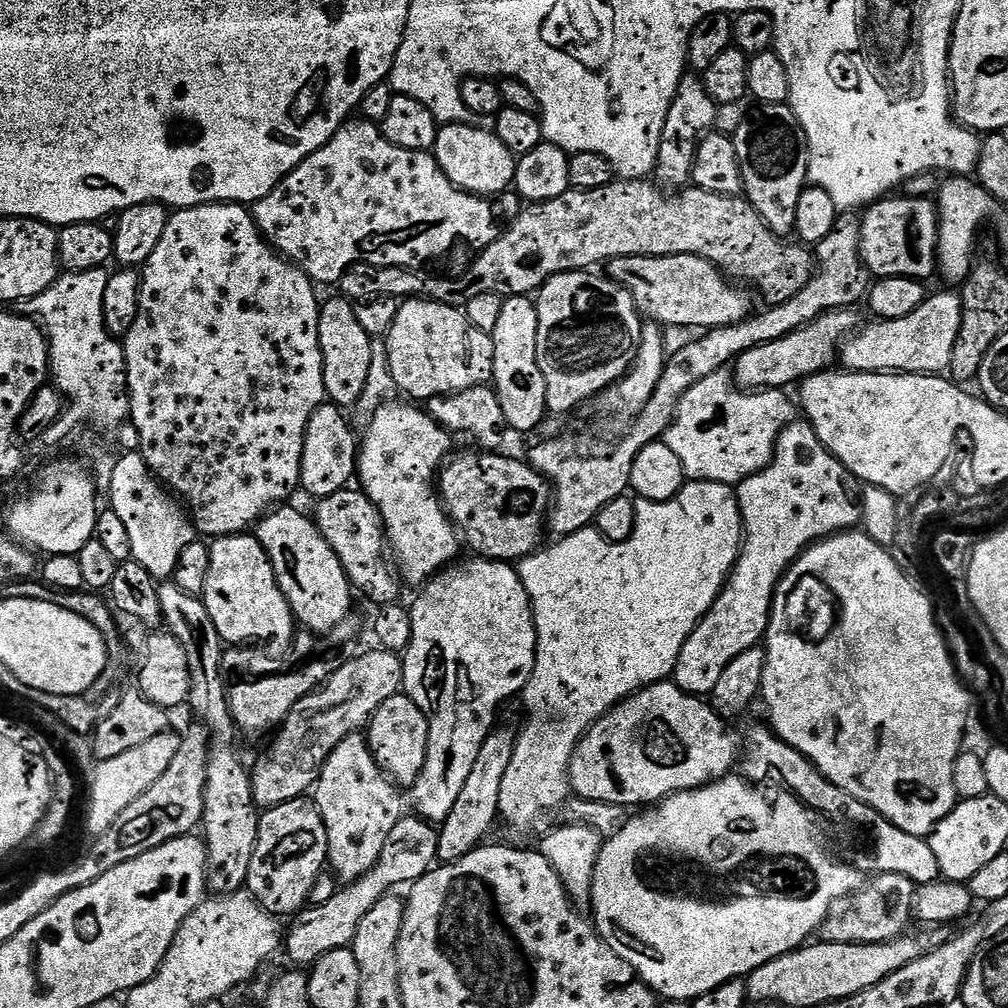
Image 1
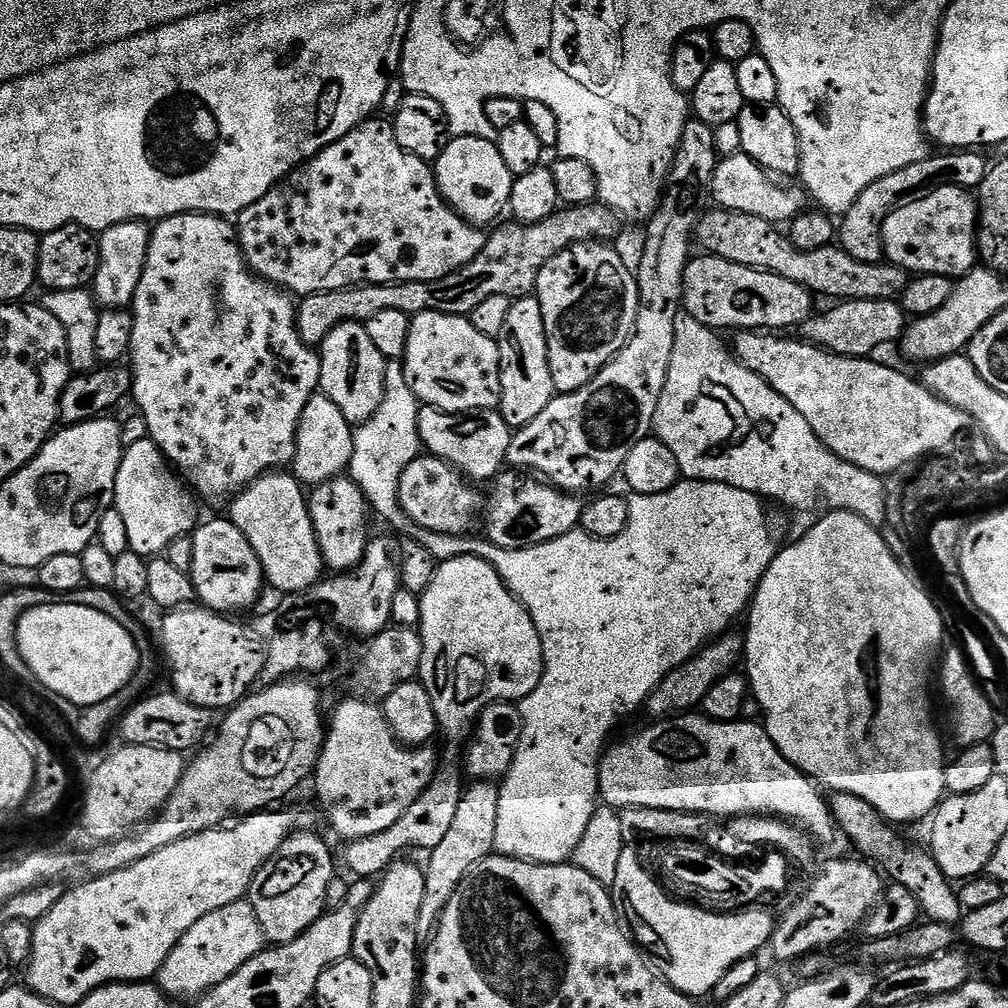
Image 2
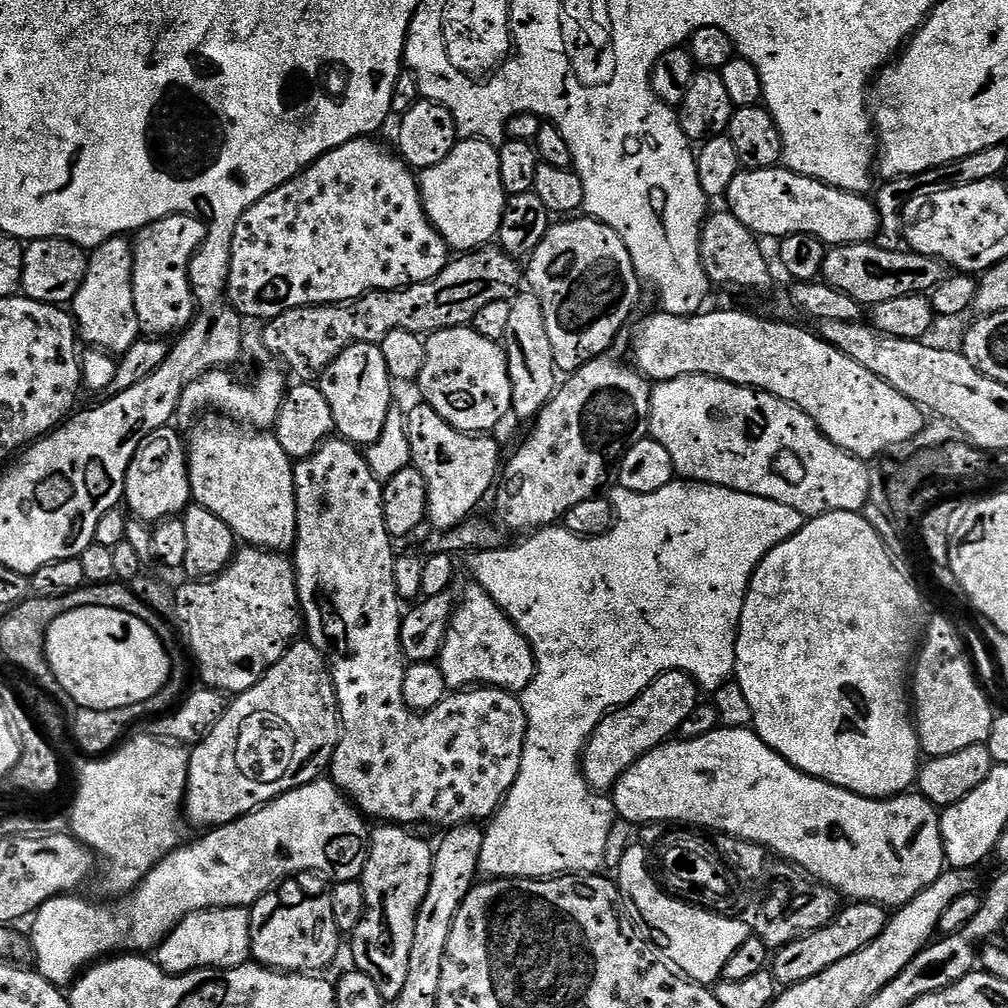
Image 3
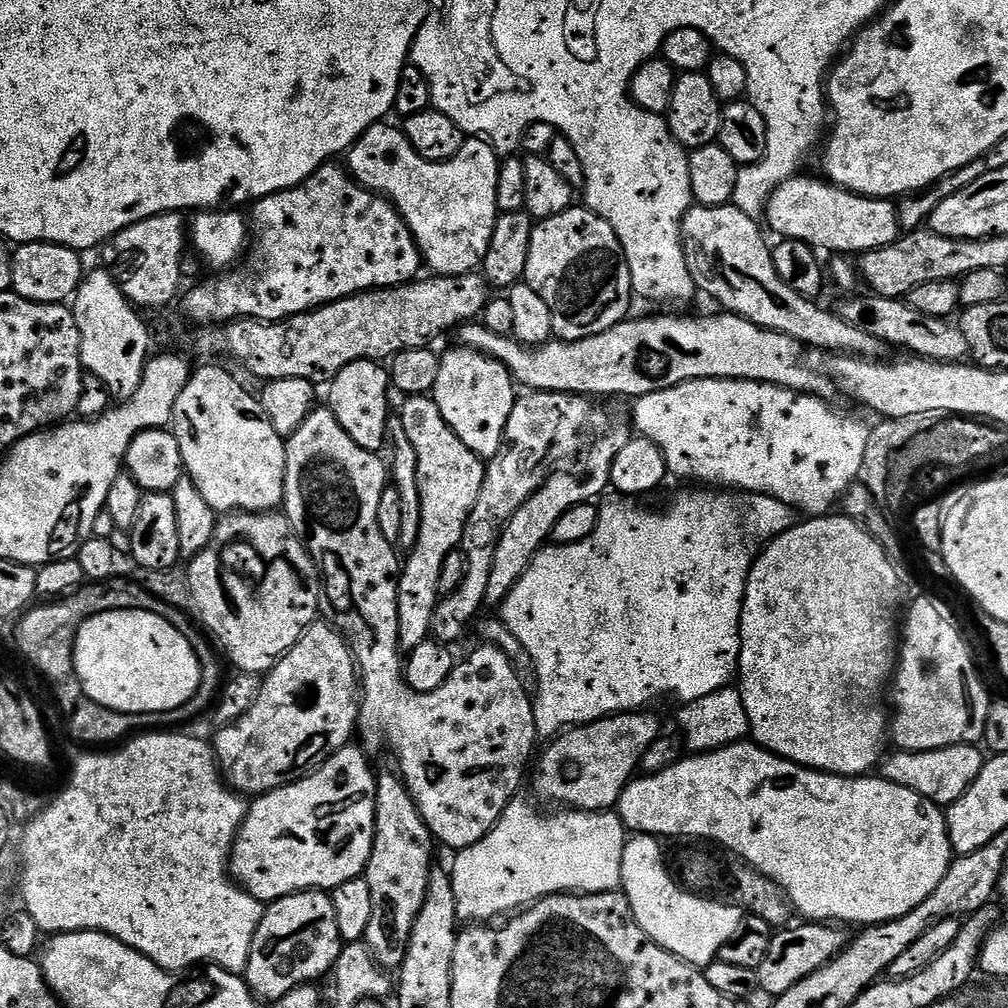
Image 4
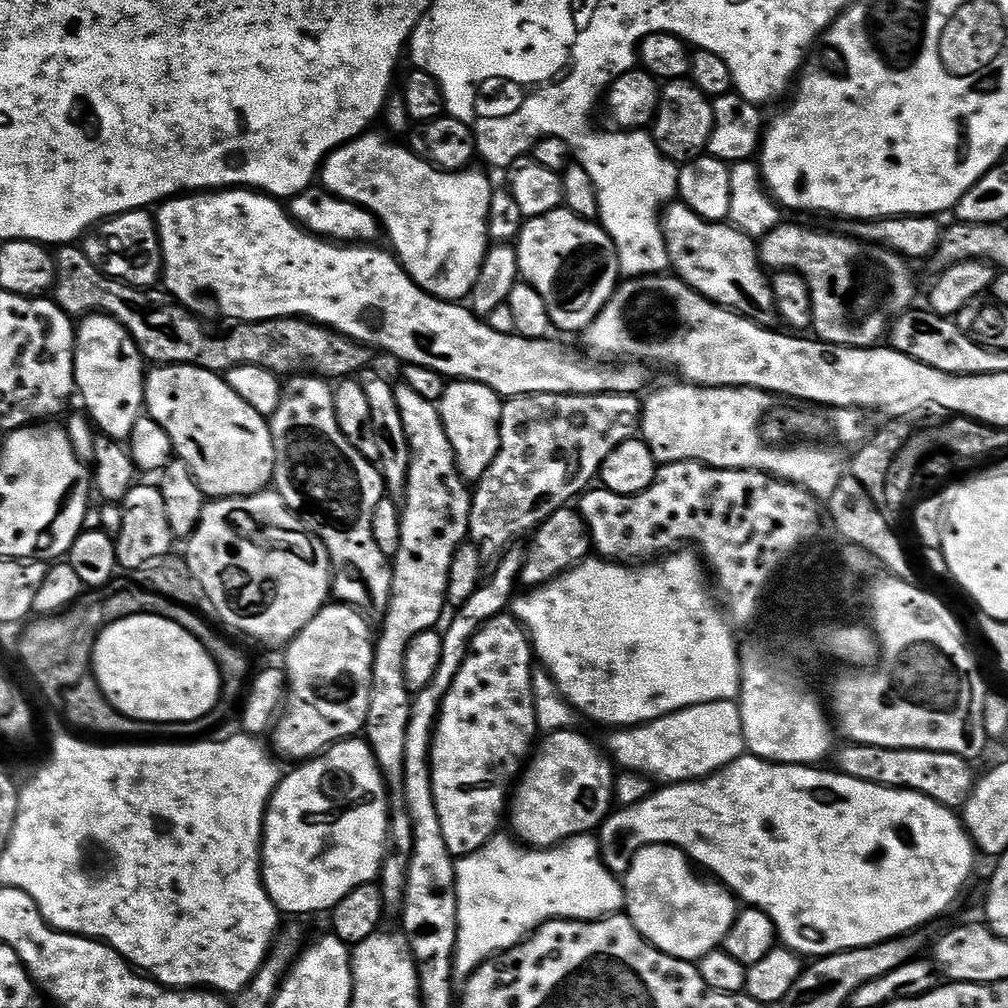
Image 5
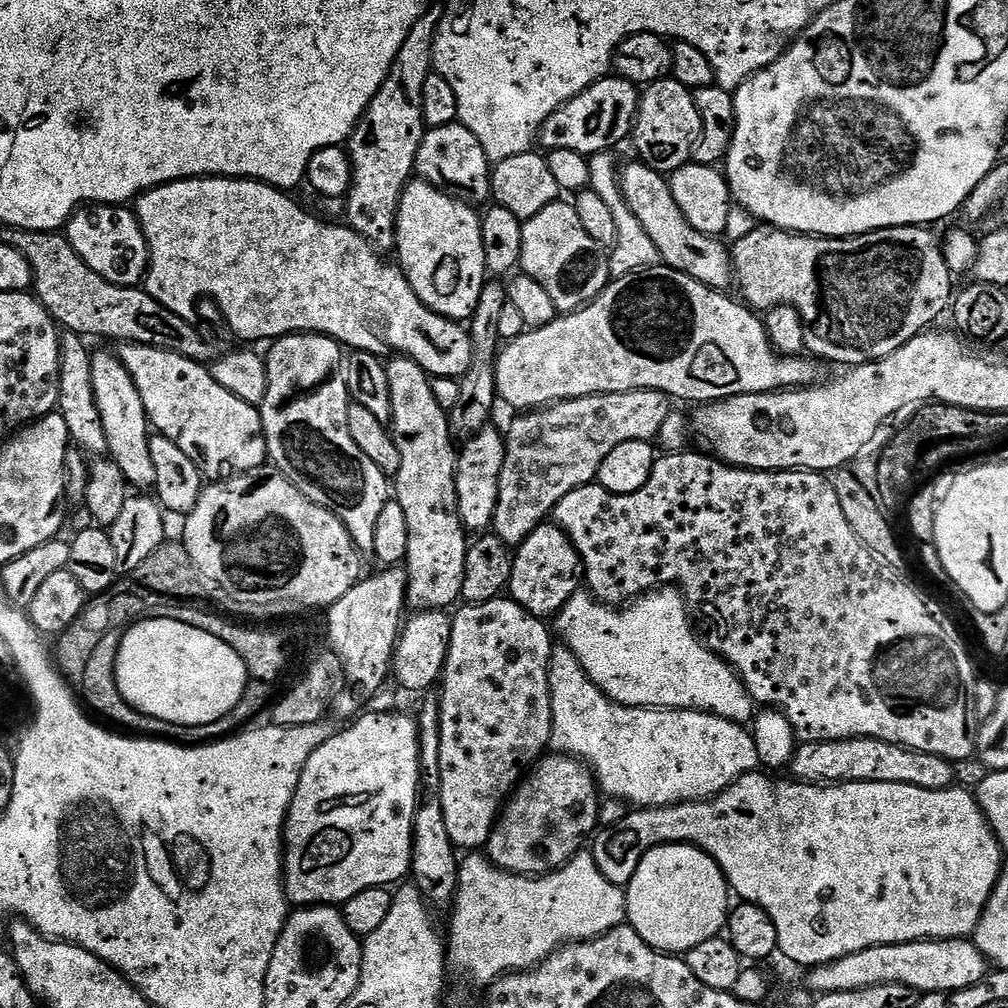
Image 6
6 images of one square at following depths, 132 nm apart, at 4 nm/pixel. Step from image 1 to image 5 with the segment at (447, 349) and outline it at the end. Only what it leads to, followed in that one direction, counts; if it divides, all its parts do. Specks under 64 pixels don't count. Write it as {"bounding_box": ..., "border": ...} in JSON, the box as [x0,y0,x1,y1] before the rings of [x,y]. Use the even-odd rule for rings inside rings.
{"bounding_box":[438,380,504,482],"border":[[[452,380],[445,383],[438,407],[446,430],[446,438],[450,438],[450,446],[454,450],[456,468],[460,476],[466,482],[480,480],[482,474],[490,470],[490,462],[494,462],[498,454],[504,400],[494,390],[490,390],[490,386],[482,386],[482,382]]]}

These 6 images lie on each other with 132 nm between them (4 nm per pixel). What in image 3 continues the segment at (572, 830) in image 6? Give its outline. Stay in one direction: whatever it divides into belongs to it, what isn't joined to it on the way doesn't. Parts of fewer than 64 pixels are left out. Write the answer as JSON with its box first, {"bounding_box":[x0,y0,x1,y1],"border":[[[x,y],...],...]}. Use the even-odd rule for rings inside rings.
{"bounding_box":[582,672,702,793],"border":[[[663,672],[638,698],[634,698],[622,708],[614,708],[606,713],[598,722],[598,726],[590,734],[588,745],[584,747],[582,771],[588,787],[601,793],[611,793],[618,778],[638,758],[642,758],[650,750],[665,743],[679,733],[682,722],[690,718],[690,714],[701,703],[702,692],[695,680],[685,672]]]}

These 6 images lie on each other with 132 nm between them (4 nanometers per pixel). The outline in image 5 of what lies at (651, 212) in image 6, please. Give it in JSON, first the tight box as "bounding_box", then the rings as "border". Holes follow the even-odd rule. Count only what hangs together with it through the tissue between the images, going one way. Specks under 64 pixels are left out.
{"bounding_box":[662,202,777,326],"border":[[[682,202],[665,207],[662,223],[668,262],[675,275],[721,308],[739,312],[755,324],[772,326],[777,323],[770,276],[760,263],[757,241],[733,228],[731,223],[703,220]]]}

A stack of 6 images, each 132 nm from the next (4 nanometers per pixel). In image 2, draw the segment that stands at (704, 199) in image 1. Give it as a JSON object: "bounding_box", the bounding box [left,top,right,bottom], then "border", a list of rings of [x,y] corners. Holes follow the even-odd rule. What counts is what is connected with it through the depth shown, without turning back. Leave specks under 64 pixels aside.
{"bounding_box":[296,202,910,346],"border":[[[593,202],[557,210],[550,218],[537,224],[507,223],[501,223],[495,229],[497,232],[493,236],[491,233],[485,239],[482,250],[478,258],[474,258],[474,262],[462,266],[459,272],[441,280],[409,284],[366,284],[303,297],[296,310],[296,329],[302,342],[309,346],[319,346],[326,338],[326,334],[334,330],[334,326],[351,320],[366,321],[374,314],[378,314],[378,310],[402,310],[409,314],[441,312],[467,316],[474,310],[474,306],[478,306],[478,302],[494,298],[494,294],[513,298],[531,296],[536,290],[538,274],[542,266],[550,262],[550,258],[554,258],[571,244],[611,241],[611,236],[616,232],[618,217],[609,208]],[[705,211],[694,233],[705,253],[721,256],[742,266],[761,268],[764,272],[776,272],[790,282],[798,282],[809,288],[817,297],[836,296],[840,300],[896,300],[903,297],[910,283],[910,274],[887,262],[867,264],[858,262],[839,246],[829,246],[822,250],[803,252],[794,246],[777,225],[758,218],[754,214]]]}

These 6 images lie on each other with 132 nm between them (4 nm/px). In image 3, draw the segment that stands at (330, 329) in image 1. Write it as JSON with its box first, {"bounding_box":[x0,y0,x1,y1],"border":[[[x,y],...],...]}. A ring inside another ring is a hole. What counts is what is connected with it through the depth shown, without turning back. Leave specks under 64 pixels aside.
{"bounding_box":[318,344,394,446],"border":[[[352,344],[344,348],[334,362],[318,377],[320,392],[330,402],[330,414],[334,414],[335,431],[349,444],[369,446],[378,442],[386,425],[394,399],[392,375],[386,370],[379,344]]]}

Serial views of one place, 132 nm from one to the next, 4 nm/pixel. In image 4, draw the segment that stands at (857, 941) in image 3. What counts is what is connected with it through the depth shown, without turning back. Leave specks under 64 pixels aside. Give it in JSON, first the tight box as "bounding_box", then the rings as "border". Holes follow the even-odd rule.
{"bounding_box":[756,922,846,998],"border":[[[800,922],[797,928],[792,927],[785,927],[773,935],[770,951],[766,953],[766,958],[762,958],[760,967],[756,969],[756,976],[760,980],[759,991],[765,992],[768,998],[786,994],[790,986],[798,986],[802,978],[810,978],[810,974],[829,964],[846,947],[843,927],[833,926],[828,922]]]}

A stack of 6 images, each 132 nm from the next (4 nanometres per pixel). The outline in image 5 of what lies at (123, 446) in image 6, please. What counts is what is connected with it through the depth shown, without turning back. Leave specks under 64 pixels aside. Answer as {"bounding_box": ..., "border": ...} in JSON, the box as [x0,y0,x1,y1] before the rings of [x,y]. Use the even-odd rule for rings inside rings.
{"bounding_box":[74,316,146,441],"border":[[[109,316],[83,317],[76,328],[74,374],[76,392],[84,399],[82,408],[88,419],[109,439],[127,441],[134,430],[134,422],[138,422],[145,411],[146,361],[131,334]]]}

